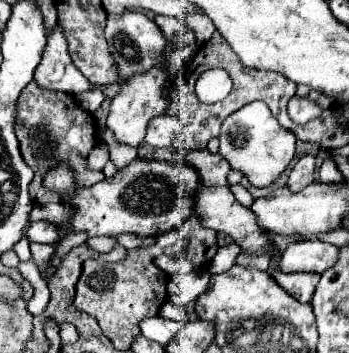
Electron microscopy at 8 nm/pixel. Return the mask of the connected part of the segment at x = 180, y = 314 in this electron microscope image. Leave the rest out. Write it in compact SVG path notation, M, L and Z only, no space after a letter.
M168 301L161 306L159 315L166 319L182 322L182 324L188 322L186 310L178 311L178 307Z

